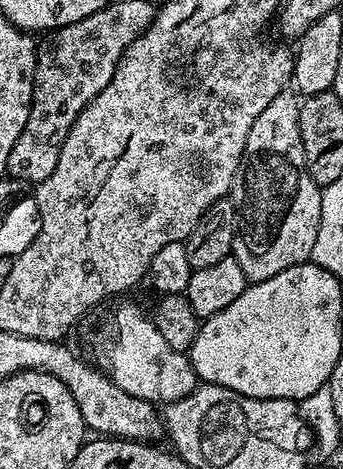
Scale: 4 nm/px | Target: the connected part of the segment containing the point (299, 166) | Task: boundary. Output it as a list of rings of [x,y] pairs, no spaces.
[[[282,92],[258,119],[254,119],[254,127],[250,127],[250,135],[246,135],[240,172],[232,183],[230,194],[232,206],[236,208],[236,234],[230,255],[238,267],[242,267],[250,283],[270,279],[286,271],[286,267],[305,264],[311,258],[322,215],[321,192],[321,186],[316,185],[306,171],[300,134],[300,101],[291,92]]]

